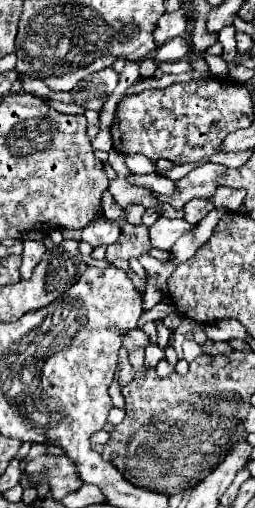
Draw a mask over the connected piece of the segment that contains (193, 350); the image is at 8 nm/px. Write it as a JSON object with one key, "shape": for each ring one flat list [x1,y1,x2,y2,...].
{"shape":[[185,340,182,345,184,359,190,363,193,361,197,356,202,355,205,353,204,349,199,346,194,340]]}

